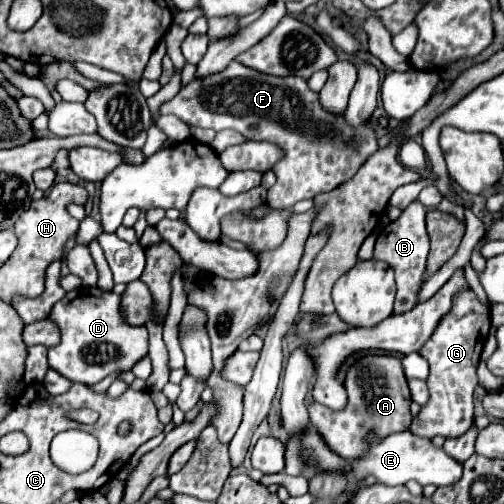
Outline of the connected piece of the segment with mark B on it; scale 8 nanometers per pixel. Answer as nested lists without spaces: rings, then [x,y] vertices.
[[[419,200],[411,202],[395,222],[391,222],[383,228],[383,232],[377,236],[377,242],[375,242],[373,258],[389,262],[389,266],[395,270],[395,282],[397,282],[395,312],[405,312],[417,304],[417,290],[421,286],[421,280],[425,274],[425,264],[427,264],[427,254],[429,254],[425,212],[427,210]]]

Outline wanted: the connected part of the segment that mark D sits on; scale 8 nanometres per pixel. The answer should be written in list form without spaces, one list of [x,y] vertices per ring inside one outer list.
[[[81,286],[81,288],[67,292],[59,302],[53,304],[53,308],[49,312],[49,320],[59,328],[59,334],[61,334],[61,344],[47,350],[47,362],[53,370],[57,370],[61,376],[65,376],[71,382],[81,382],[81,384],[93,386],[119,368],[131,370],[133,362],[137,362],[137,358],[143,358],[147,354],[147,328],[145,326],[129,326],[121,320],[119,310],[117,310],[119,298],[121,296],[115,292]]]

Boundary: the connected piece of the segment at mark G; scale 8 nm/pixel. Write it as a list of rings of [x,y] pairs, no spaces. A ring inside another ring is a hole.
[[[459,290],[453,296],[451,310],[441,318],[431,338],[421,346],[419,356],[429,362],[429,402],[421,406],[409,430],[423,438],[459,438],[473,426],[473,390],[477,386],[477,362],[489,336],[489,306],[473,290]]]

